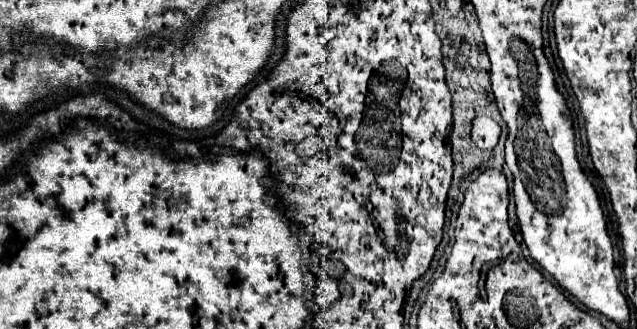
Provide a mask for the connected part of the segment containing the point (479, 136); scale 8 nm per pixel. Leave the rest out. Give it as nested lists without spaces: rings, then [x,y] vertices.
[[[476,116],[472,122],[472,142],[480,150],[494,150],[500,136],[500,126],[488,116]]]

